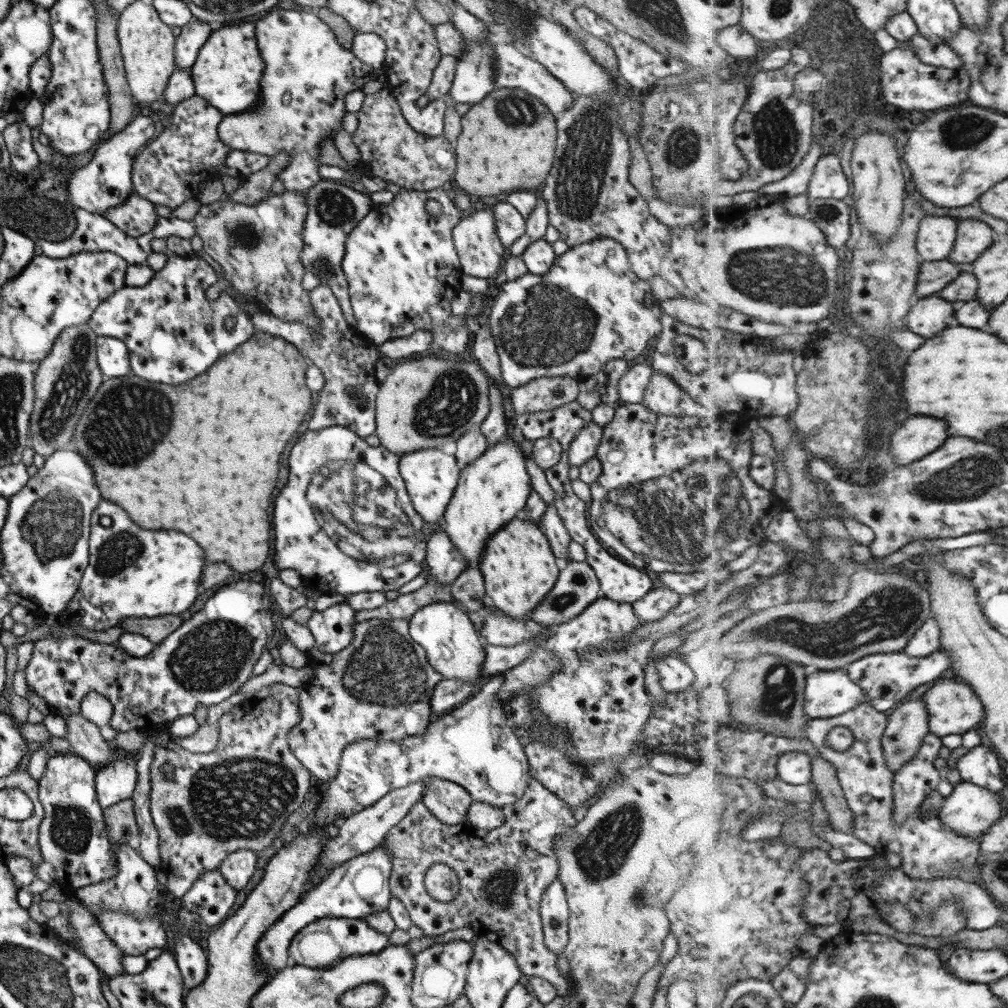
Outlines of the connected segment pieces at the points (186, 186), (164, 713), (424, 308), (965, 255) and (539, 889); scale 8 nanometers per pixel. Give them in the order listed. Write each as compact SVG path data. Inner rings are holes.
M194 94L185 100L180 100L173 106L170 117L170 126L163 128L162 132L153 139L149 139L143 146L143 150L132 158L130 182L132 190L141 198L153 204L167 206L172 210L187 198L195 196L198 186L216 174L217 167L221 165L221 161L225 159L225 155L231 151L231 148L225 146L217 136L217 123L221 122L223 114L200 96Z
M246 577L236 578L216 590L202 609L184 620L176 629L157 643L151 652L139 658L127 653L114 643L97 643L83 637L43 638L33 642L31 658L24 668L28 688L41 696L52 714L76 714L80 702L88 692L99 693L107 708L107 724L117 733L138 729L145 735L169 728L176 718L193 715L198 706L210 707L229 698L251 677L253 664L264 651L273 630L272 606L263 586Z
M441 187L427 191L401 190L393 195L391 202L372 203L371 210L355 224L347 236L344 255L340 263L342 274L346 279L350 308L356 321L355 328L375 344L387 339L399 339L417 331L430 331L431 352L448 352L451 357L461 354L469 344L467 325L457 329L449 327L445 320L450 320L450 301L461 290L462 275L455 253L451 229L461 218L462 211L456 209L451 195ZM427 200L437 200L441 211L433 215L425 209Z
M961 220L950 262L970 267L993 244L993 228L981 220Z
M533 778L519 800L515 800L513 804L506 804L500 809L504 822L483 836L483 829L477 830L467 822L463 822L459 826L439 822L421 801L415 801L405 816L394 824L382 838L382 846L391 860L391 871L389 871L389 879L387 879L390 894L397 896L397 900L407 911L411 924L418 926L424 936L436 937L448 930L463 928L463 926L471 928L471 930L475 930L475 936L485 937L511 953L519 972L526 978L539 977L547 980L553 986L557 997L565 997L568 994L569 981L555 968L557 954L547 950L543 944L539 907L543 890L558 875L558 862L554 856L555 838L571 832L577 822L573 818L573 811L567 808L567 804L555 794L548 792ZM433 864L443 864L456 872L458 891L451 902L433 900L423 886L425 871L430 869ZM400 877L407 879L406 886L400 884Z

